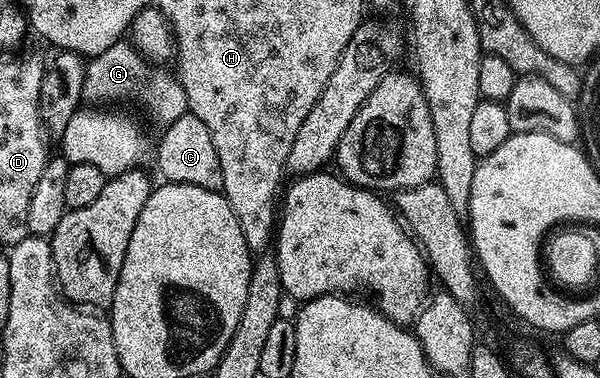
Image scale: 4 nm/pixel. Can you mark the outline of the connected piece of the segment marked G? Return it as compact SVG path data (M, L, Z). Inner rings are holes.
M118 41L110 49L106 49L100 55L91 56L84 68L84 99L92 105L108 105L111 99L137 99L142 106L148 107L148 115L154 122L160 125L172 123L176 118L189 112L186 93L182 89L179 78L175 74L167 75L156 65L149 65L141 53L131 42Z

